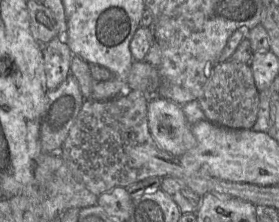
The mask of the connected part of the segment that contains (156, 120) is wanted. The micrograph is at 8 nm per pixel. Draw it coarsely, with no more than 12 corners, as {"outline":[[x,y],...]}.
{"outline":[[149,97],[148,125],[179,158],[196,144],[180,105]]}

